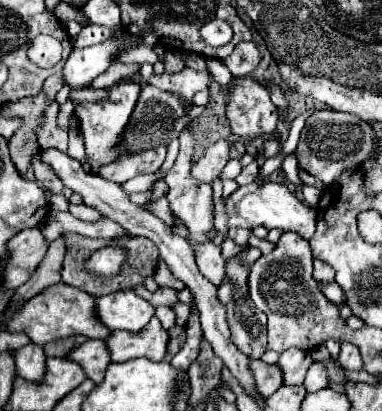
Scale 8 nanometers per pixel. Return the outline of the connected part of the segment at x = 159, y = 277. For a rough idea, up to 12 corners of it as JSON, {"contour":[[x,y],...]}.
{"contour":[[159,261],[153,279],[159,287],[185,289],[179,279],[169,271],[163,261]]}

